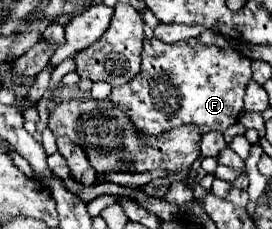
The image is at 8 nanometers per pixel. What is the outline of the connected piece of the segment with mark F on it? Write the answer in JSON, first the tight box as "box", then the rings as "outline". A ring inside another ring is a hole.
{"box":[110,38,252,136],"outline":[[[146,38],[142,50],[140,74],[136,74],[136,78],[132,78],[128,84],[114,88],[110,96],[116,106],[120,106],[130,114],[130,120],[140,134],[158,136],[182,124],[196,124],[202,130],[202,134],[212,130],[226,132],[228,126],[238,122],[244,88],[250,82],[250,78],[252,78],[250,58],[236,48],[218,48],[214,44],[206,46],[200,40],[194,40],[192,44],[166,44],[158,38],[150,38],[150,40]]]}

